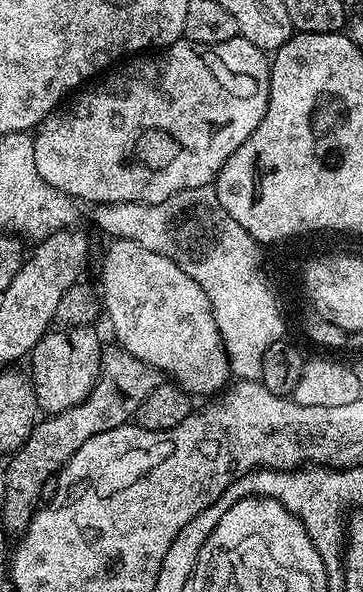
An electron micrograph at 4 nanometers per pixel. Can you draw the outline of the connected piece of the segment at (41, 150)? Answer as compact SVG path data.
M182 37L156 53L126 58L96 81L82 86L36 128L35 169L39 169L45 183L74 200L86 199L89 205L165 203L167 197L183 189L208 187L231 153L263 121L269 100L270 66L266 52L240 37L206 47Z

